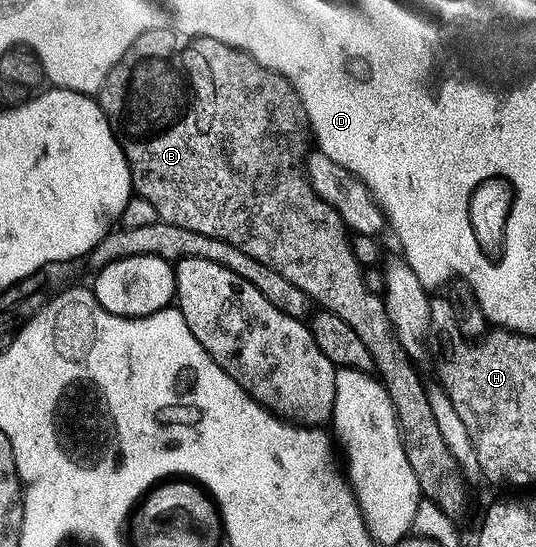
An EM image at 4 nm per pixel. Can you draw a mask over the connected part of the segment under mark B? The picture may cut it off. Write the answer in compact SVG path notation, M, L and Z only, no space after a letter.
M155 28L154 30L146 30L141 34L132 43L130 50L126 50L124 57L113 66L106 82L100 88L98 103L110 122L112 133L116 135L116 140L124 151L128 169L132 172L133 193L146 198L146 202L150 202L150 206L154 206L157 217L163 223L182 226L186 230L194 230L198 234L206 234L210 238L218 238L227 244L233 244L235 248L242 250L242 254L246 254L250 258L262 262L262 266L270 266L270 270L282 274L282 278L286 278L286 282L294 282L294 286L298 286L298 290L305 292L313 305L320 304L316 306L319 306L323 311L338 314L342 318L342 322L348 323L354 329L354 334L358 334L358 338L362 338L366 350L370 350L372 355L375 375L393 400L397 421L400 424L401 440L404 443L410 467L414 470L415 477L418 478L421 497L436 503L448 516L459 517L459 512L463 510L464 503L468 500L468 492L464 489L466 481L458 462L447 449L441 431L438 430L438 422L435 421L428 401L426 381L424 382L423 378L416 373L415 366L417 365L409 359L405 341L398 335L381 293L370 291L364 281L365 269L360 266L358 258L355 257L352 249L352 236L348 227L344 225L344 219L340 217L338 210L334 210L334 206L330 206L326 202L322 202L322 198L318 198L318 194L310 186L307 172L304 171L304 161L307 160L310 151L310 125L308 111L304 108L300 95L296 93L295 86L282 74L262 66L253 56L246 55L242 50L238 50L226 42L215 40L209 36L182 38L181 33L173 32L171 28Z

